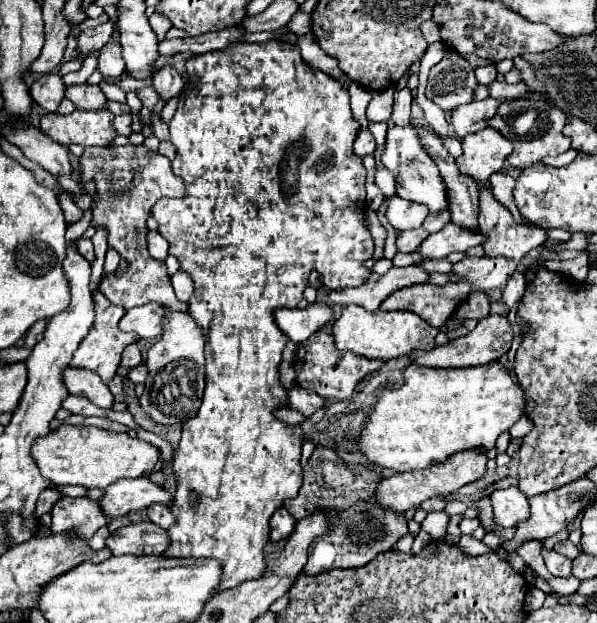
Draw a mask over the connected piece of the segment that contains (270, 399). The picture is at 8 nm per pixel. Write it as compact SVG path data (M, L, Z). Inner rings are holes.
M269 40L263 44L247 44L247 42L235 42L229 44L223 50L207 52L193 56L187 62L187 74L189 84L185 86L185 92L179 100L177 112L169 122L171 130L171 142L177 148L177 156L171 162L173 172L185 180L187 196L181 200L169 200L163 198L153 206L153 216L159 222L159 234L169 242L169 254L177 256L181 262L181 270L187 272L195 282L193 298L189 300L191 306L191 318L199 328L203 328L205 336L205 396L203 404L195 418L187 420L183 424L183 436L177 448L177 456L173 460L173 472L177 478L177 490L171 506L171 514L175 516L175 524L167 530L171 536L171 544L165 550L165 556L207 556L215 558L223 564L223 580L221 590L239 586L245 580L259 578L265 570L263 560L263 548L269 542L269 518L277 508L283 506L283 500L295 498L301 484L303 484L303 472L301 472L301 444L303 444L303 428L301 426L289 426L281 422L273 412L279 408L285 408L287 392L285 386L279 380L279 362L285 344L289 338L277 328L273 312L277 308L297 308L299 300L303 298L303 290L309 286L309 274L311 270L317 270L322 276L324 287L335 290L345 287L361 286L371 270L365 268L365 260L373 256L373 238L371 232L365 226L363 212L367 210L367 198L365 198L365 168L361 164L361 158L353 152L353 142L359 132L359 122L353 118L353 112L349 108L349 94L343 90L343 86L333 80L329 74L311 68L307 62L303 62L301 52L297 46ZM277 226L297 226L289 230L281 230L281 242L277 246Z

